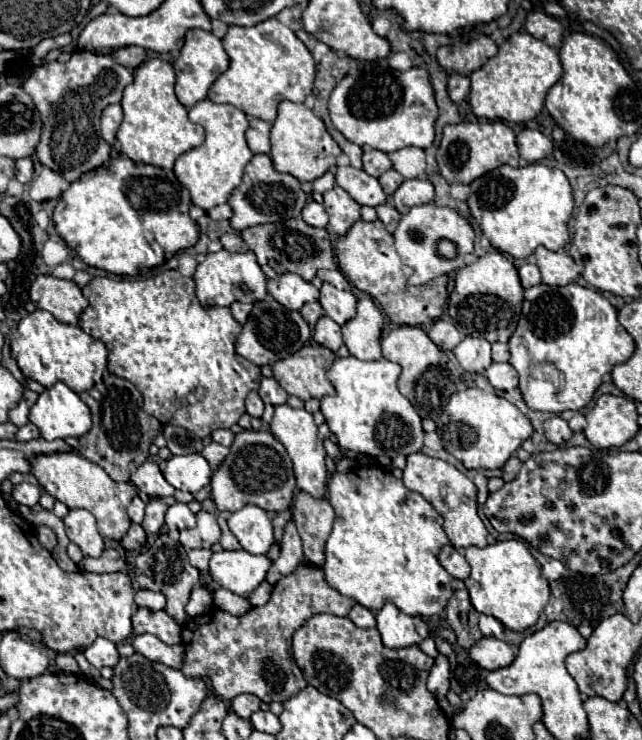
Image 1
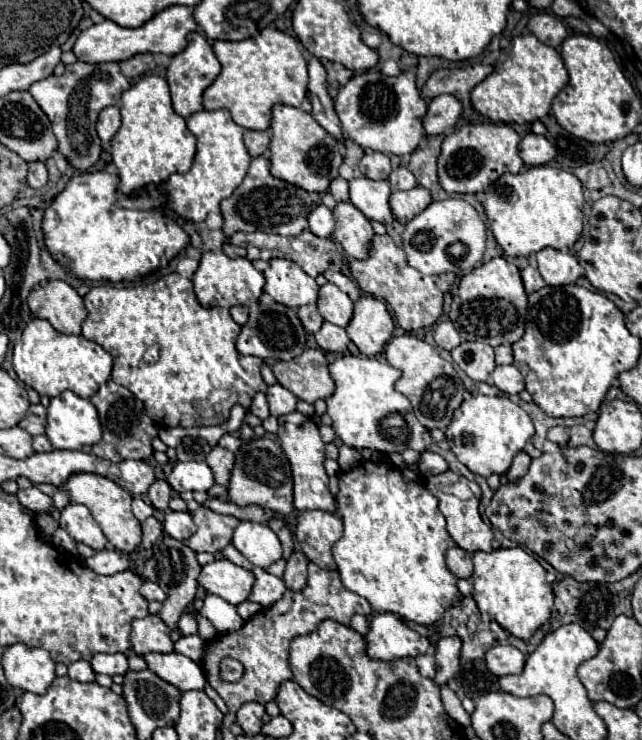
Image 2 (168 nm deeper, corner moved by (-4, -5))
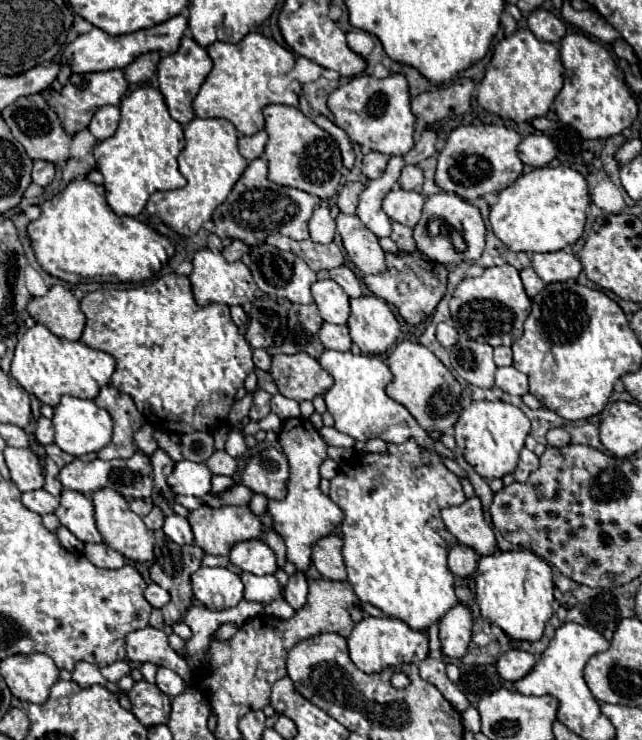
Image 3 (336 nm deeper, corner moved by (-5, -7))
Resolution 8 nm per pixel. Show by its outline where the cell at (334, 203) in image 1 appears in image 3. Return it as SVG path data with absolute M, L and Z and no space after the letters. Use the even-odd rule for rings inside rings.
M340 212L336 218L336 226L350 260L362 274L386 272L384 250L380 248L378 238L360 222L356 214L348 216Z

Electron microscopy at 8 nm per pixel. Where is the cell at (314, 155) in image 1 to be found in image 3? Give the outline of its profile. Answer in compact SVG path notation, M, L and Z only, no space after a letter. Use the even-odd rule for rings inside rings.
M268 104L262 110L262 114L266 120L264 130L268 132L268 142L264 152L270 170L268 178L274 184L292 186L308 194L314 194L322 200L336 196L342 178L342 156L336 140L294 106Z

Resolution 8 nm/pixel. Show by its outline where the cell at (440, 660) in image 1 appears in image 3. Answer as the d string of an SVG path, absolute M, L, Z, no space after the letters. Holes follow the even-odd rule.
M456 604L440 620L442 652L450 658L462 658L472 638L472 612L466 604Z

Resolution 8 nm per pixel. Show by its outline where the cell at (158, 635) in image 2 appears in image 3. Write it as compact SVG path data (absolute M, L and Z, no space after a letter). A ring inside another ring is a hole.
M146 626L142 630L134 630L126 636L126 656L132 662L152 662L156 666L164 666L180 674L190 686L194 684L192 668L186 664L184 658L180 658L170 646L168 636L162 630L156 630L152 626Z

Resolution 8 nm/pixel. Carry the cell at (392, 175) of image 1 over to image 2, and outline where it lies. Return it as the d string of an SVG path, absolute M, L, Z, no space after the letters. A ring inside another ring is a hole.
M407 166L395 168L389 176L389 184L391 184L391 190L411 190L411 188L417 186L415 176Z

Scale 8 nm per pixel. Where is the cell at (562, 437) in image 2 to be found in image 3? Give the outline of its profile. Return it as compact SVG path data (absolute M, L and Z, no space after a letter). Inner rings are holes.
M552 428L548 432L548 444L550 446L556 446L556 448L562 448L570 442L570 434L564 430L564 428Z

